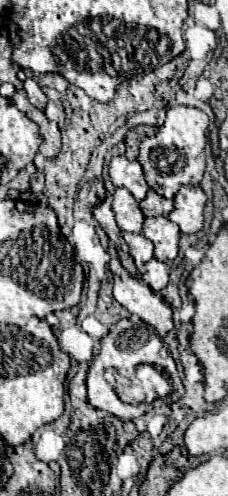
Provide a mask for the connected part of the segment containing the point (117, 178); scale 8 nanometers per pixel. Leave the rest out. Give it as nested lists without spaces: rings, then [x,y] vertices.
[[[116,156],[110,162],[110,180],[114,186],[124,186],[132,192],[136,200],[144,200],[150,186],[144,182],[142,166],[134,160],[130,162],[126,156]]]

